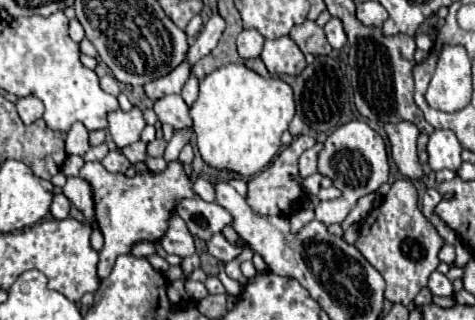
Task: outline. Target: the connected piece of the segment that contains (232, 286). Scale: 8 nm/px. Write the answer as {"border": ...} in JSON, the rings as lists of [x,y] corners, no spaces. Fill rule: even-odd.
{"border":[[[223,270],[219,272],[219,280],[223,282],[223,286],[225,286],[225,290],[227,290],[227,294],[231,294],[231,296],[239,296],[241,292],[243,292],[243,286],[237,282],[237,280],[231,280]]]}

